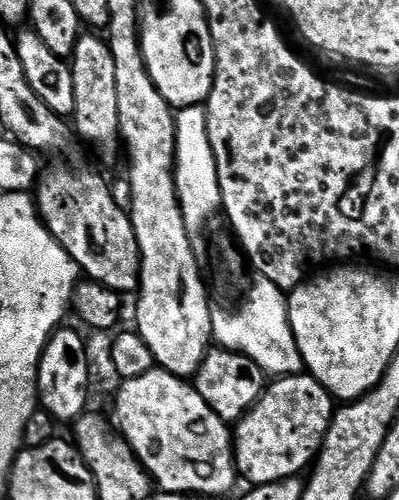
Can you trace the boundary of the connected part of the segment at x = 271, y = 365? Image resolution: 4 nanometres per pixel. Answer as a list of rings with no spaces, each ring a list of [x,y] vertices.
[[[259,277],[252,285],[247,300],[240,305],[239,311],[212,310],[211,334],[220,348],[240,351],[249,356],[271,377],[297,375],[304,370],[303,358],[297,341],[293,337],[291,322],[287,316],[288,296],[273,281]]]

